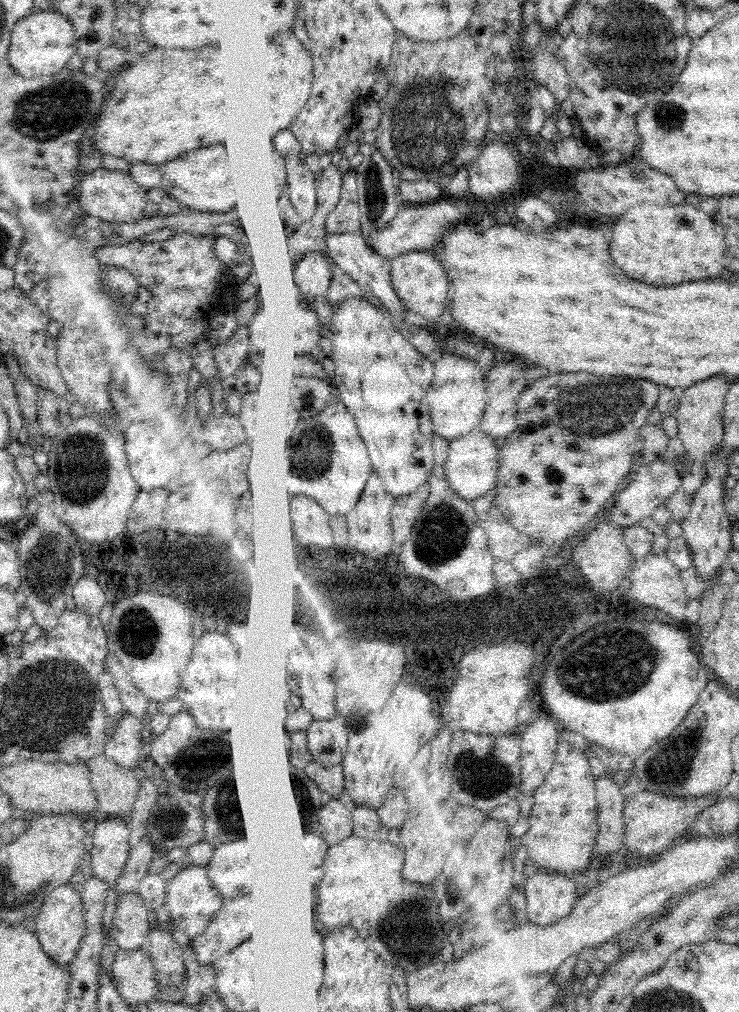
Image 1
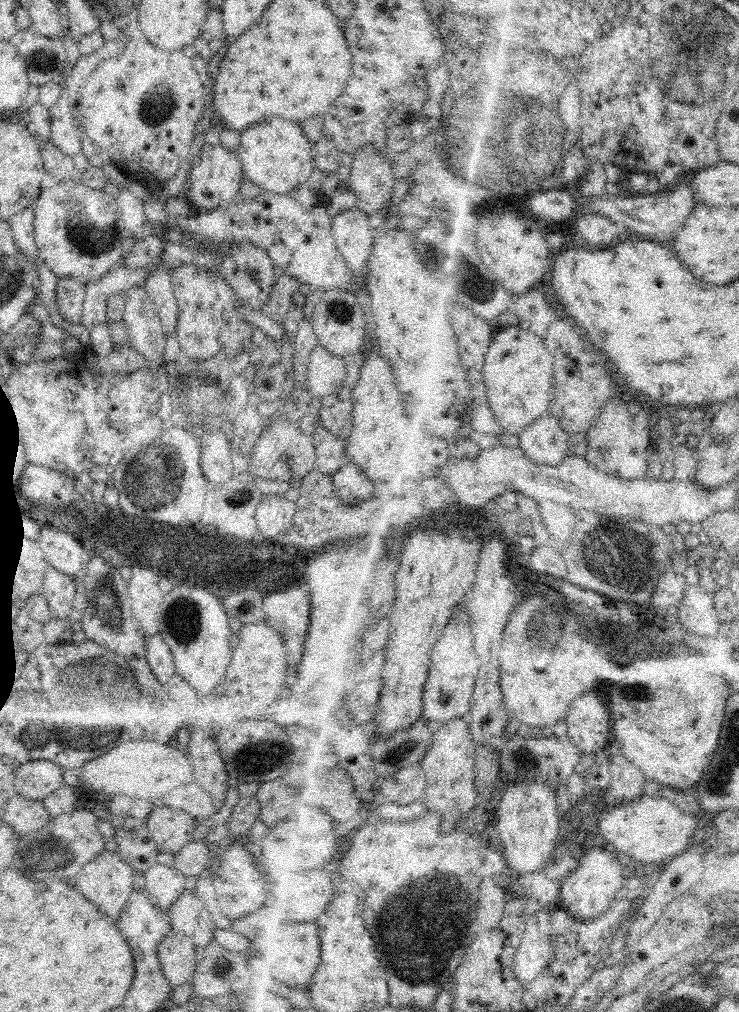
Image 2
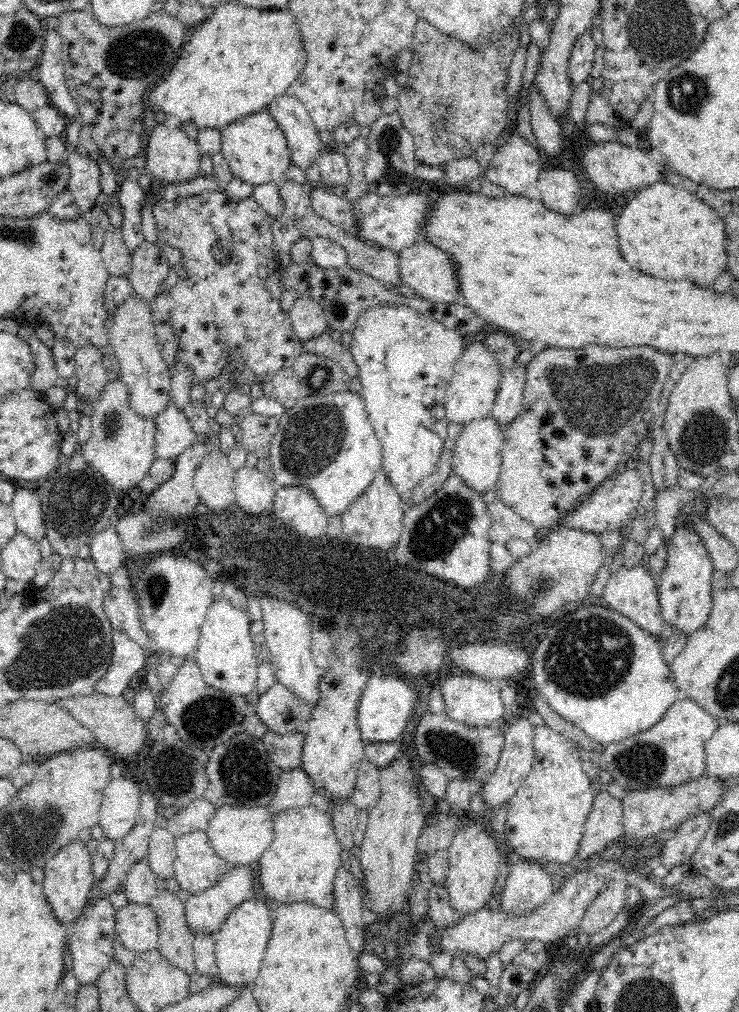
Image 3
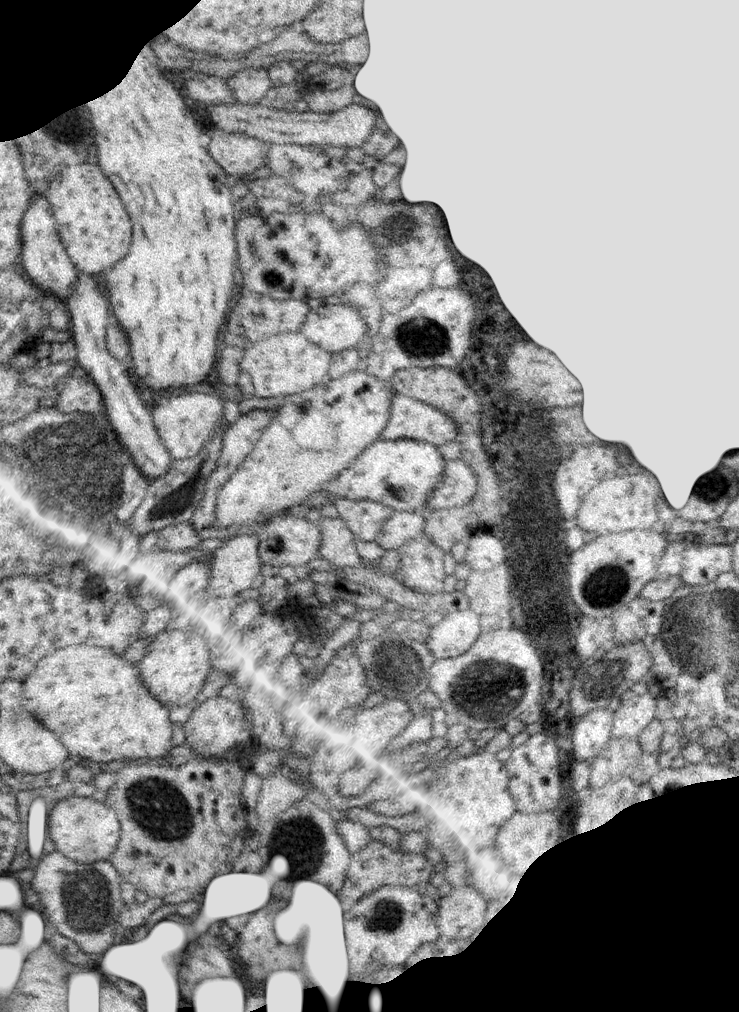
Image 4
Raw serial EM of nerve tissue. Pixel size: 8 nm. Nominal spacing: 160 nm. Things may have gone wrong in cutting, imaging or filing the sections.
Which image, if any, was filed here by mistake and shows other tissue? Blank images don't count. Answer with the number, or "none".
none

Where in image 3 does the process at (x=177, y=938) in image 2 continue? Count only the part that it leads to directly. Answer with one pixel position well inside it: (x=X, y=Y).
(x=136, y=926)

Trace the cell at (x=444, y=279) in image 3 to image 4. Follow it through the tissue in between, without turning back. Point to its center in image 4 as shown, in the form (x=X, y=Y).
(x=183, y=421)

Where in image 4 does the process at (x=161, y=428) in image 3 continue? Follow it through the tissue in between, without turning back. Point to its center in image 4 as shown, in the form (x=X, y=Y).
(x=455, y=635)

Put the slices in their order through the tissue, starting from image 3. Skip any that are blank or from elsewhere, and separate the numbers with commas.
3, 1, 4, 2

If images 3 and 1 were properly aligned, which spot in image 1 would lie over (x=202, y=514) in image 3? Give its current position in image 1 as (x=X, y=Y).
(x=179, y=560)

